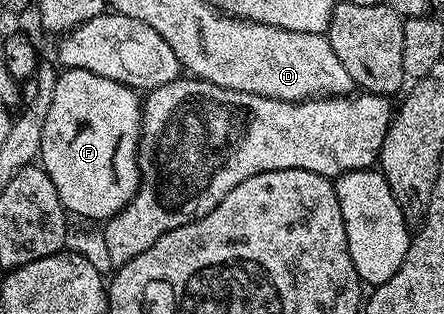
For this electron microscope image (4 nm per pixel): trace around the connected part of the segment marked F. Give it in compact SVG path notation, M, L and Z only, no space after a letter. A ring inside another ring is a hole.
M63 69L57 79L57 87L53 87L53 103L49 107L49 115L45 115L45 131L41 135L39 157L41 167L53 179L53 187L57 187L57 195L61 199L68 214L84 217L87 221L105 223L113 215L117 215L128 205L139 191L139 129L143 125L143 107L141 97L136 90L127 85L118 85L113 79L105 79L101 75L93 75L84 69Z

